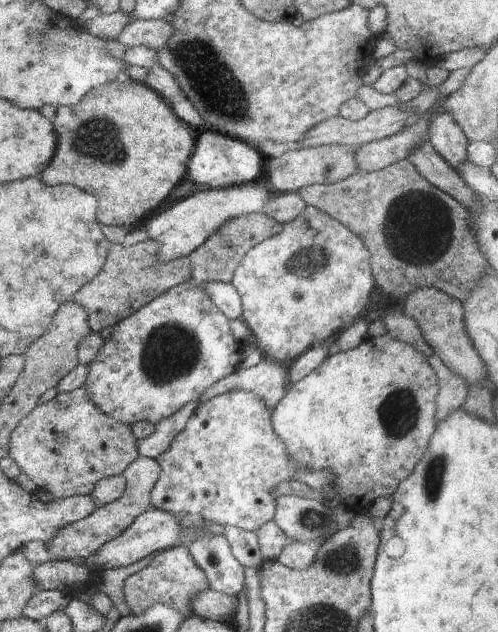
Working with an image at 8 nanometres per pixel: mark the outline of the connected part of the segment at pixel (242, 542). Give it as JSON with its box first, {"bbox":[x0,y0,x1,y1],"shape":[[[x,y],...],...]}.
{"bbox":[223,525,262,567],"shape":[[[224,525],[223,537],[228,541],[234,558],[243,567],[258,567],[262,563],[257,533],[232,525]]]}

